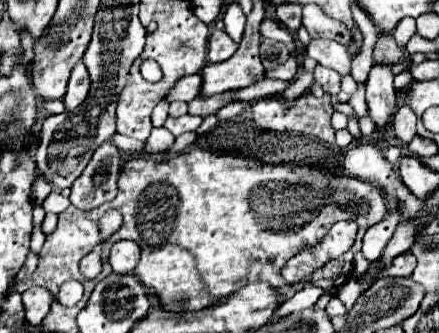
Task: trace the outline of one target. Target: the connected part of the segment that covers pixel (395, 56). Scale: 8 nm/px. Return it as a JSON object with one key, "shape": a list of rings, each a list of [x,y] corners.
{"shape":[[[387,33],[377,35],[373,57],[375,57],[375,63],[379,59],[381,65],[389,65],[389,67],[403,65],[405,71],[411,71],[411,65],[413,65],[409,53],[397,45],[397,41],[395,41],[393,35],[387,35]]]}

